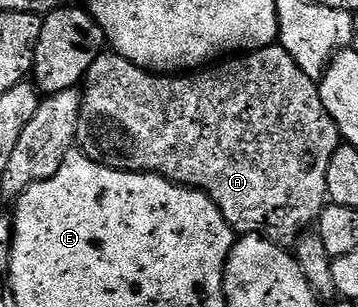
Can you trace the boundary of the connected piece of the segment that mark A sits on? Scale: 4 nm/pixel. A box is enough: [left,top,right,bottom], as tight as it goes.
[77,45,340,244]

